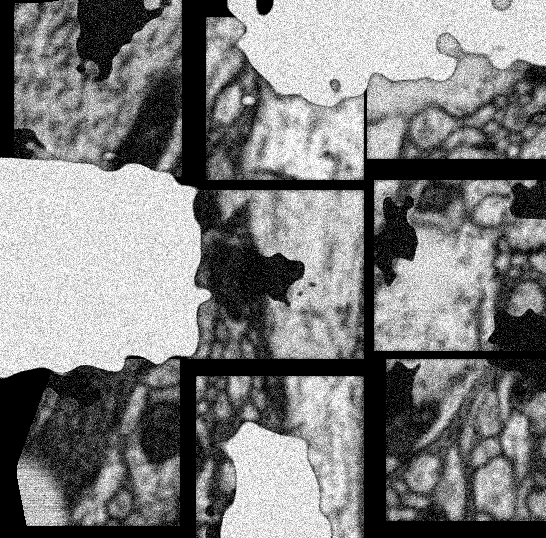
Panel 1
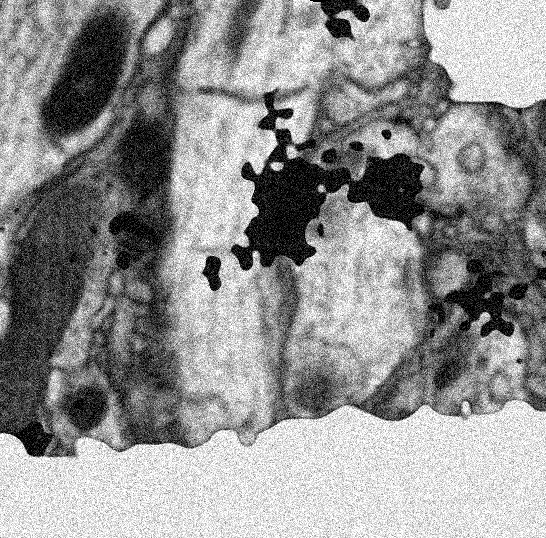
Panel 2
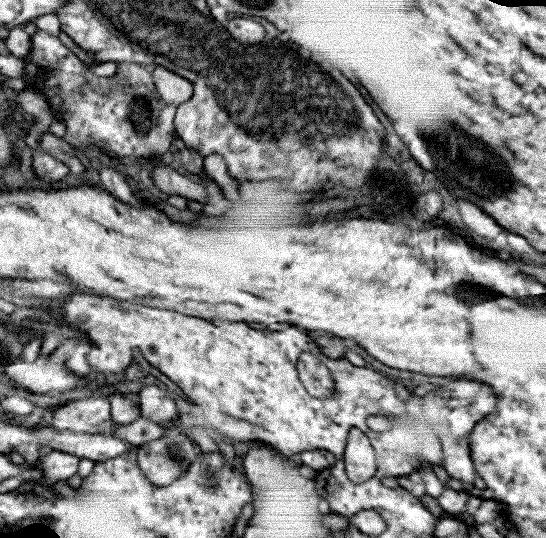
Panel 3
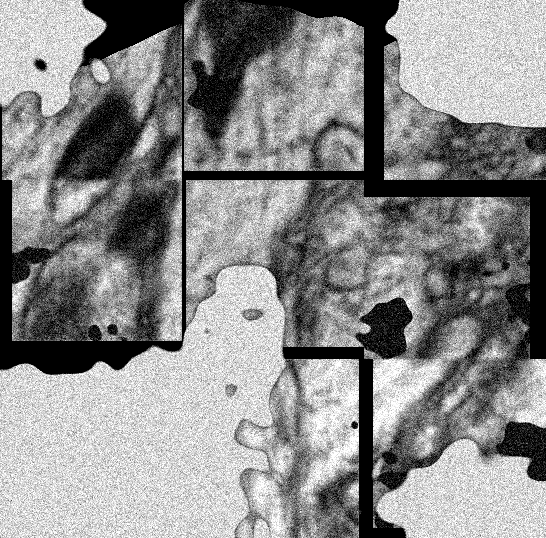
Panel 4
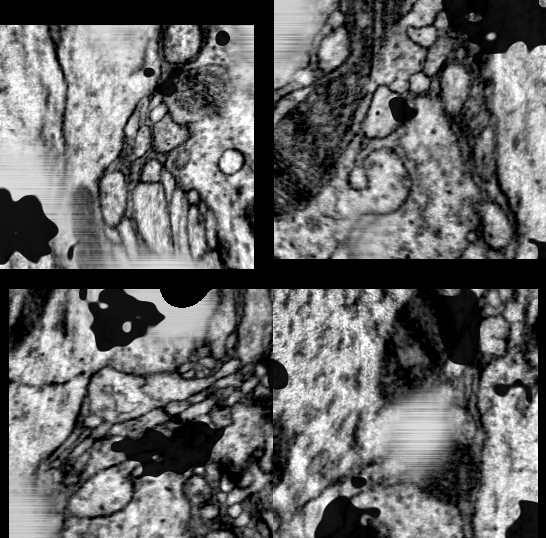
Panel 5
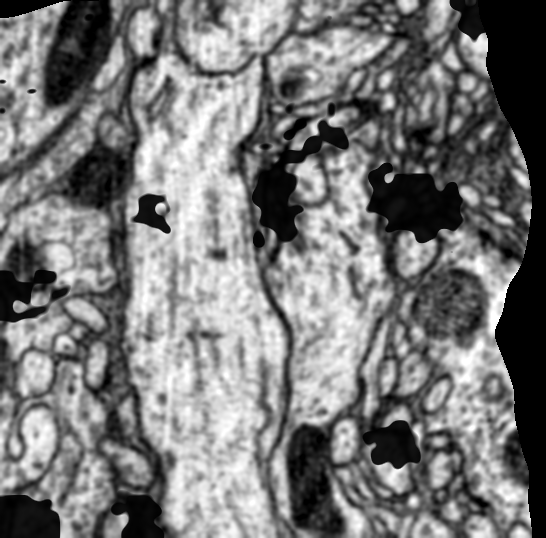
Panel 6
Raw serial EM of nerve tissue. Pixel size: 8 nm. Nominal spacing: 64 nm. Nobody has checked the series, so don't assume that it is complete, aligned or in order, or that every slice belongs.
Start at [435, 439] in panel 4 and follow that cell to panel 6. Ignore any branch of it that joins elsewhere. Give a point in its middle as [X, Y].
[389, 368]

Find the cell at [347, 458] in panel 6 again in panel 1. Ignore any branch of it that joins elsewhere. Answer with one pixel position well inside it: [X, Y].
[424, 474]

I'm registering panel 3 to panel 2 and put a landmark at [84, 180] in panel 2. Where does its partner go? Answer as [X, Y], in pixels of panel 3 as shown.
[375, 132]

